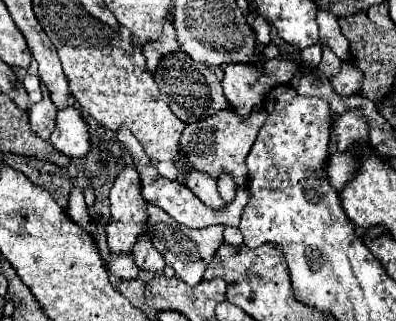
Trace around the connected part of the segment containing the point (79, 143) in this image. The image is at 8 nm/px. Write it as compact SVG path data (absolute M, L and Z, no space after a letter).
M67 107L67 111L57 113L57 125L51 133L51 143L57 151L67 157L83 157L89 153L89 135L87 123L75 107Z

